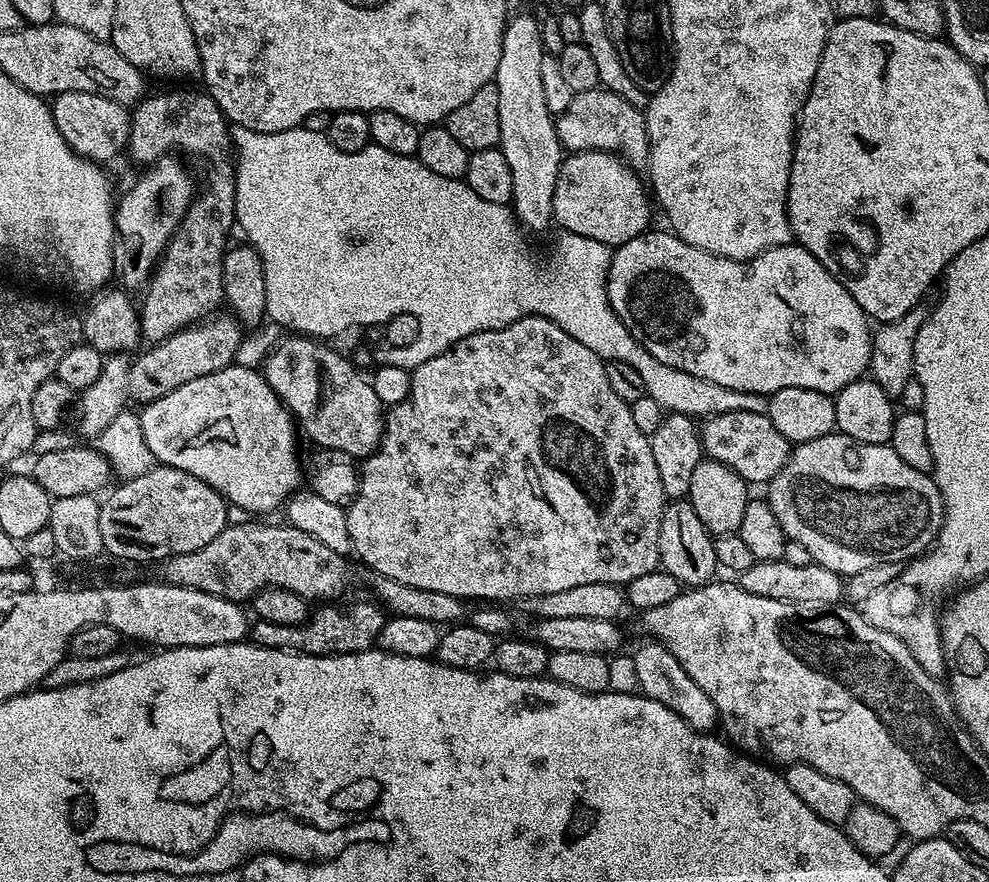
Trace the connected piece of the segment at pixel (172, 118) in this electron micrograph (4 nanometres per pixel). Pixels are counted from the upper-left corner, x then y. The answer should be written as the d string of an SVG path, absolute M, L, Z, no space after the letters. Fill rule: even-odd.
M180 86L177 92L156 92L145 95L140 103L135 105L130 112L130 123L128 126L128 142L126 145L127 155L132 155L134 159L140 163L140 166L147 166L159 160L161 156L169 154L179 154L181 157L189 158L193 156L196 160L208 160L204 164L204 189L195 193L192 205L186 210L180 225L176 227L176 232L168 240L168 244L164 247L164 254L160 257L154 271L150 276L150 283L143 289L144 301L139 301L138 311L140 313L140 335L149 345L162 344L166 338L170 338L174 334L178 334L182 329L187 328L193 324L201 323L205 318L213 315L217 311L219 304L225 303L224 287L222 286L222 262L224 261L224 253L229 247L230 239L228 235L231 234L232 228L234 232L234 225L236 224L236 169L234 167L234 145L230 135L229 121L224 119L224 112L214 102L214 98L209 96L207 91L199 90L195 92L194 89L188 88L192 86Z

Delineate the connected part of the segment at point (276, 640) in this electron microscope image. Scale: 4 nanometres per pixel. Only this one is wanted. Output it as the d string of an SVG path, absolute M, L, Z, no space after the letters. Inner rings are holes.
M375 599L352 600L349 604L344 602L324 602L320 608L311 613L303 624L294 626L278 626L274 622L256 620L250 628L251 643L260 644L263 648L281 648L287 652L301 652L307 656L333 656L334 654L354 654L355 652L367 652L375 645L378 634L382 634L382 626L386 619L386 613Z

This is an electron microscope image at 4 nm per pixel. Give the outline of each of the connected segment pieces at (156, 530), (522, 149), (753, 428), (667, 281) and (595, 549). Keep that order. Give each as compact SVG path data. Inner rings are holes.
M153 466L141 476L124 480L114 488L100 500L98 527L104 552L120 560L137 560L144 564L147 560L163 562L169 556L190 554L202 550L206 542L214 542L229 525L229 503L223 494L202 482L202 478L186 474L186 470Z
M509 19L504 26L502 38L502 58L498 62L495 85L498 90L498 126L500 127L499 148L506 154L506 162L510 162L510 175L514 177L514 194L511 209L516 219L525 229L533 228L540 232L547 224L553 223L552 203L554 202L554 186L558 178L558 170L562 159L560 139L556 134L554 114L546 106L546 97L542 94L542 58L546 55L540 37L541 21Z
M735 412L734 414L709 416L703 421L700 428L700 443L703 455L707 459L717 460L726 466L730 466L752 486L756 486L756 484L760 484L760 486L767 485L768 481L774 478L774 474L778 474L778 470L782 470L782 466L786 466L790 451L788 440L782 438L782 434L778 434L774 422L770 422L768 415L762 412Z
M649 230L638 238L630 238L630 242L619 245L613 251L608 271L608 297L614 314L618 314L630 334L634 334L634 338L643 348L650 350L650 354L654 354L658 362L666 362L666 366L674 366L674 370L686 370L686 374L694 374L694 378L706 378L706 382L715 382L716 385L727 386L730 390L757 392L759 396L766 397L787 388L835 394L868 372L873 334L873 329L868 328L870 318L862 310L862 306L854 302L846 286L842 286L842 282L838 282L838 278L834 278L834 274L830 274L830 270L826 270L826 266L822 266L822 262L818 262L814 254L810 254L810 250L793 242L766 250L752 260L731 260L718 254L710 254L706 250L698 250L698 246L690 246L671 230L663 231Z
M523 316L510 322L510 326L505 328L486 330L462 338L457 344L450 346L450 350L438 354L438 358L430 358L426 362L422 362L422 366L411 369L411 373L410 394L406 394L406 398L402 398L402 402L393 404L387 409L384 418L384 436L380 440L380 446L370 455L363 457L358 468L357 494L346 508L345 526L348 530L348 537L353 542L352 552L366 567L373 568L371 571L375 575L394 578L394 582L406 582L418 590L442 590L442 594L454 594L459 600L465 602L472 602L472 599L480 600L476 602L508 602L504 600L519 602L526 596L555 594L557 590L570 590L570 586L582 586L586 582L606 582L607 584L627 586L632 579L657 571L660 562L660 523L666 507L666 497L662 490L662 478L658 478L658 465L654 463L652 441L649 436L642 434L642 430L638 430L638 426L634 422L632 405L626 403L622 398L618 398L618 394L614 394L614 389L610 387L610 382L606 379L606 362L598 354L594 354L594 350L582 346L582 342L578 342L578 338L570 338L570 334L566 334L566 330L562 330L562 326L558 326L546 318Z

